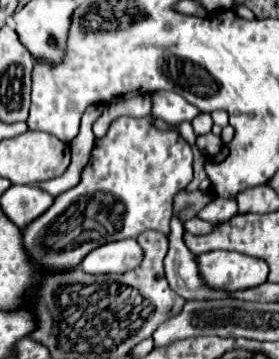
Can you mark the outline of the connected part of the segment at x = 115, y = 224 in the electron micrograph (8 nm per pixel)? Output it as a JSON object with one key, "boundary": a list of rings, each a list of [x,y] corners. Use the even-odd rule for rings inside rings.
{"boundary":[[[152,115],[142,119],[120,117],[110,125],[106,137],[94,143],[92,157],[82,171],[80,183],[58,195],[52,207],[44,211],[44,215],[28,223],[28,229],[22,229],[24,249],[28,251],[32,263],[40,263],[40,267],[48,267],[48,271],[70,271],[72,267],[78,267],[92,249],[110,241],[136,237],[144,231],[164,231],[164,235],[168,235],[172,219],[172,197],[180,189],[186,189],[186,185],[192,181],[192,149],[176,129],[162,131],[154,127],[152,121]],[[148,183],[166,183],[166,187],[152,187]]]}

